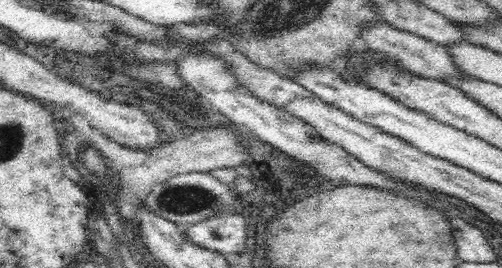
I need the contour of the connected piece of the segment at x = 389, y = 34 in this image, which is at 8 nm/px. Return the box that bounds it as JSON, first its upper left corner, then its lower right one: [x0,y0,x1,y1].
[361,20,474,81]

